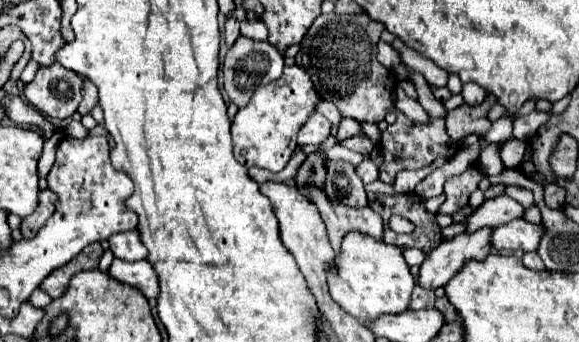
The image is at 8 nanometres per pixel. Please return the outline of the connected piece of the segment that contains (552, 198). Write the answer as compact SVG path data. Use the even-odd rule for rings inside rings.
M547 184L545 186L545 204L547 204L547 208L559 210L563 206L561 198L563 198L563 188L559 188L555 184Z

